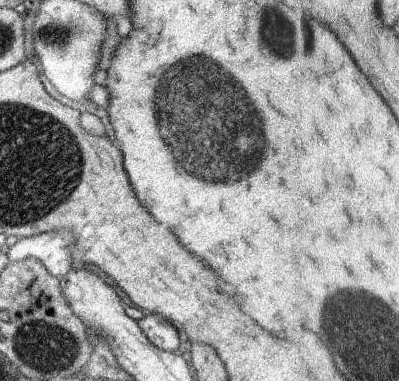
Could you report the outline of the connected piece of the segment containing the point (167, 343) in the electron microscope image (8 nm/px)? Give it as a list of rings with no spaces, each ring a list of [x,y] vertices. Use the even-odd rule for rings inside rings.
[[[146,314],[138,321],[138,325],[145,338],[159,350],[173,353],[179,349],[179,331],[168,320],[164,320],[156,314]]]

